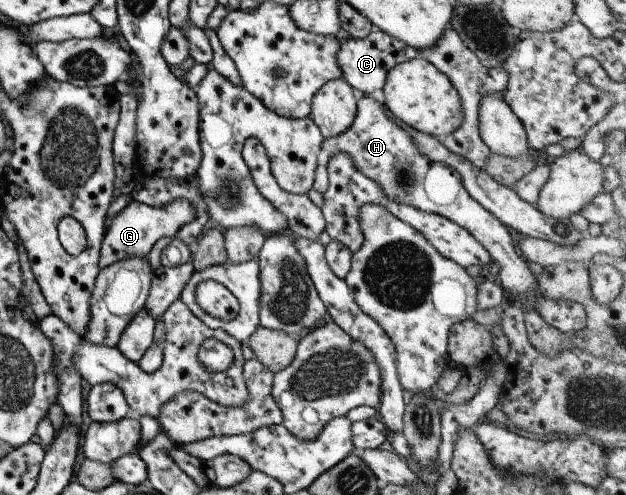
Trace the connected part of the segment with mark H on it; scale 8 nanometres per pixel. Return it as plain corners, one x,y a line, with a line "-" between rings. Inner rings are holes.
358,95
357,115
352,126
342,135
324,139
323,148
319,150
317,156
313,184
314,190
320,194
324,194
329,187
327,165
331,156
336,153
352,159
359,171
380,184
389,199
415,206
424,212
442,215
471,232
498,267
497,283
514,298
531,303
550,328
559,335
570,337
586,328
585,308
570,299
547,299
537,291
537,276
528,266
527,259
517,253
517,236
468,194
456,169
446,163
435,163
420,154
412,137
387,118
379,96

